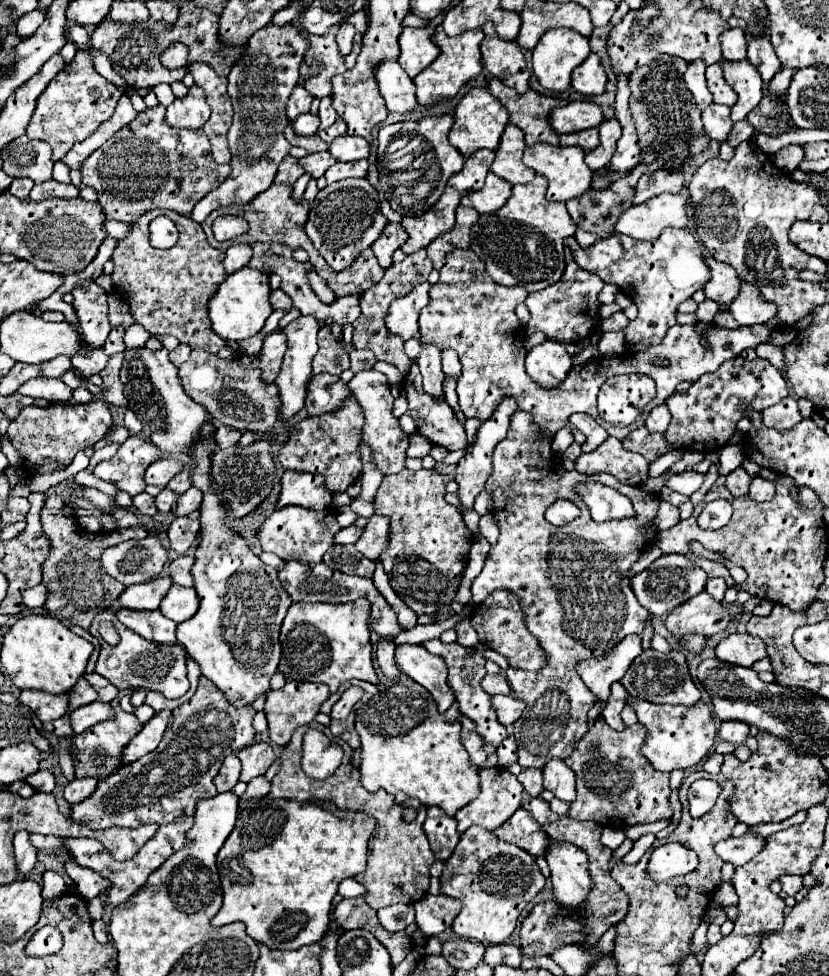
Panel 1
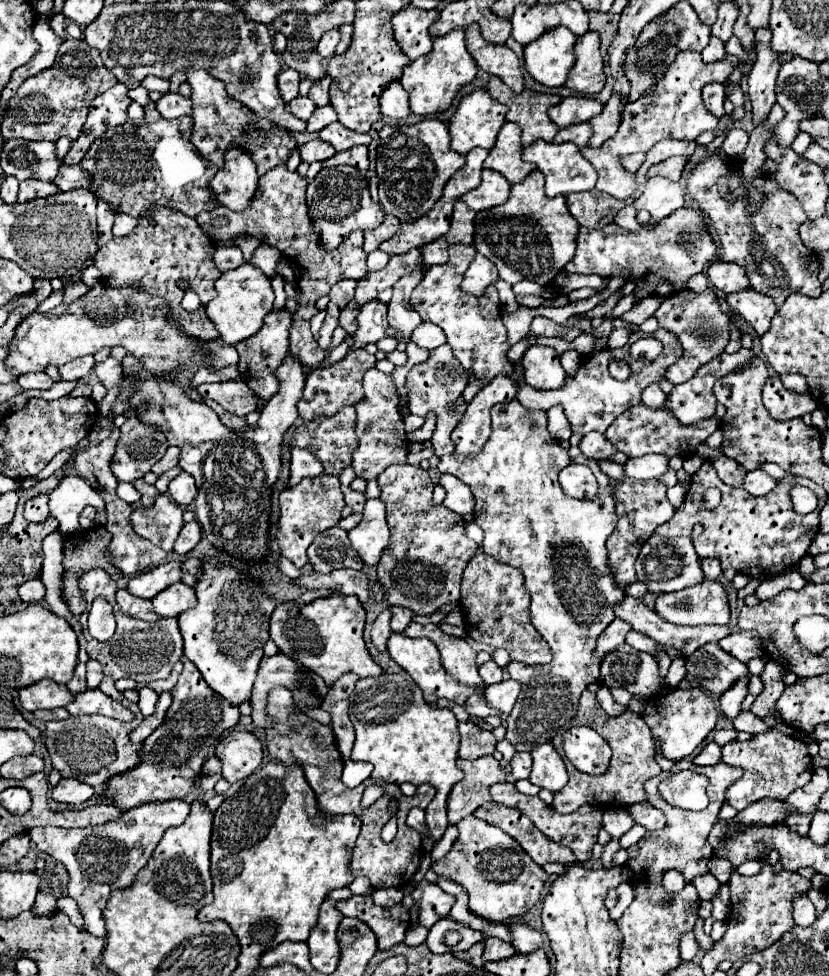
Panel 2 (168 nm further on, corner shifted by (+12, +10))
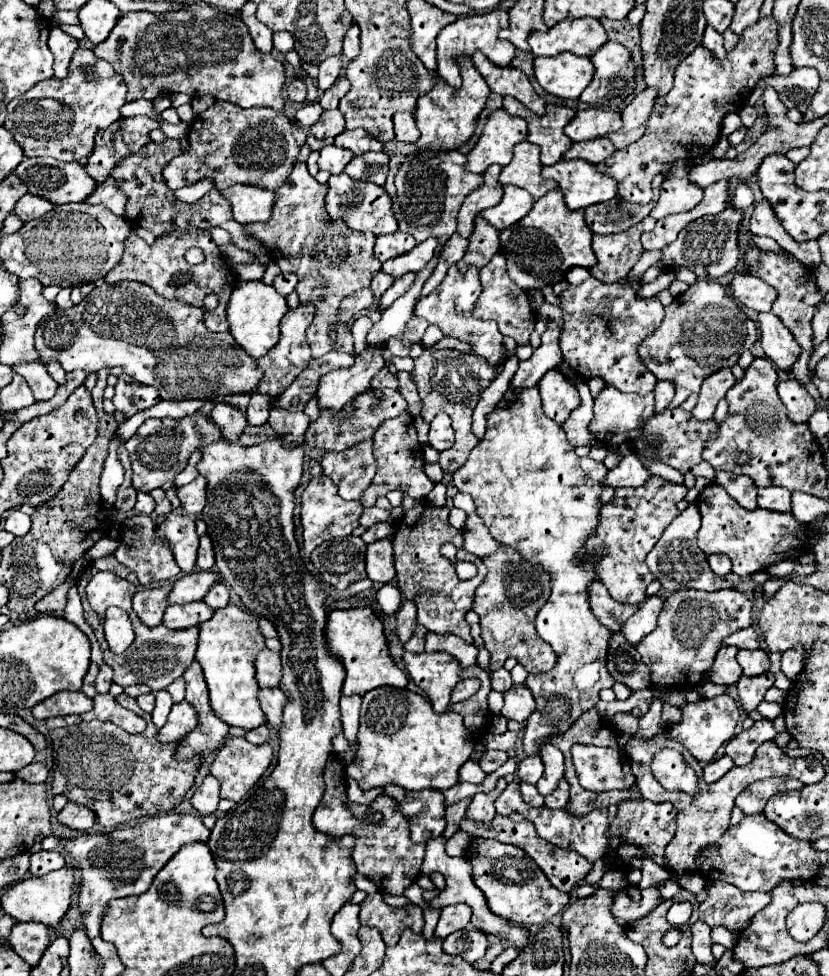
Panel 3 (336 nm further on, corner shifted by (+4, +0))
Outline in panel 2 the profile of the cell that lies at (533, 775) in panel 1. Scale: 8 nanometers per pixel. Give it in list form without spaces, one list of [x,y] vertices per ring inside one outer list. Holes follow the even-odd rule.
[[[516,752],[510,760],[510,776],[514,780],[528,778],[532,772],[532,756],[528,752]]]

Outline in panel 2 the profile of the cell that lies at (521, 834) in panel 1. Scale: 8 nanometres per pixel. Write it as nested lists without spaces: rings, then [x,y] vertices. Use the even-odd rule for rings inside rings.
[[[488,802],[488,804],[480,806],[474,812],[474,816],[480,820],[486,820],[488,824],[498,826],[506,834],[510,834],[518,844],[522,844],[522,848],[528,852],[528,856],[540,866],[546,862],[558,862],[558,864],[576,862],[576,856],[568,848],[548,840],[532,824],[532,820],[528,820],[528,816],[524,816],[518,808],[508,808],[508,806],[500,806],[496,802]]]

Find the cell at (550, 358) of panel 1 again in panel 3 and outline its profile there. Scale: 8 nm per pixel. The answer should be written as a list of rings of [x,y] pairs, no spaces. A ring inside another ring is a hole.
[[[556,370],[546,372],[544,378],[538,382],[538,386],[540,386],[544,414],[558,424],[564,424],[570,412],[580,406],[578,390],[570,386],[568,380]]]

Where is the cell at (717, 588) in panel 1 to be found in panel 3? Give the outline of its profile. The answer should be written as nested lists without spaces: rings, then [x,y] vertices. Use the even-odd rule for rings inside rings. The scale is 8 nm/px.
[[[710,554],[710,556],[708,556],[708,564],[710,564],[710,568],[712,568],[720,578],[724,578],[724,576],[730,572],[730,568],[732,568],[730,558],[728,558],[726,554]]]

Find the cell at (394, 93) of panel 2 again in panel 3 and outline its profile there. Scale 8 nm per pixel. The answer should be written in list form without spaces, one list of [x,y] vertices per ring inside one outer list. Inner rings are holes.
[[[398,112],[394,116],[394,132],[396,132],[396,140],[400,142],[418,142],[418,128],[416,128],[416,120],[410,112]]]

